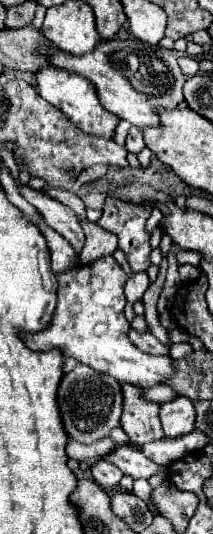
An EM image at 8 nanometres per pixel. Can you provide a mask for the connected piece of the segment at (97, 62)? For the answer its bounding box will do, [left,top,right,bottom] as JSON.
[37,40,185,126]

